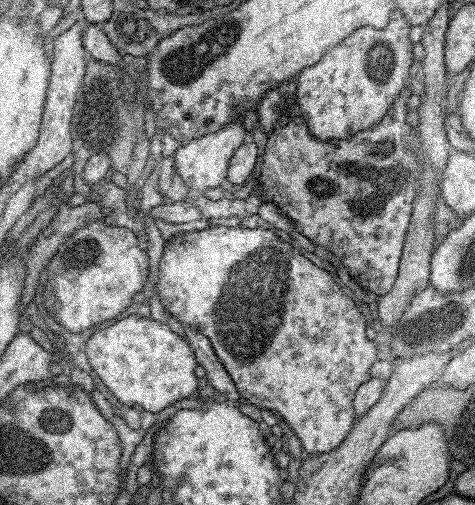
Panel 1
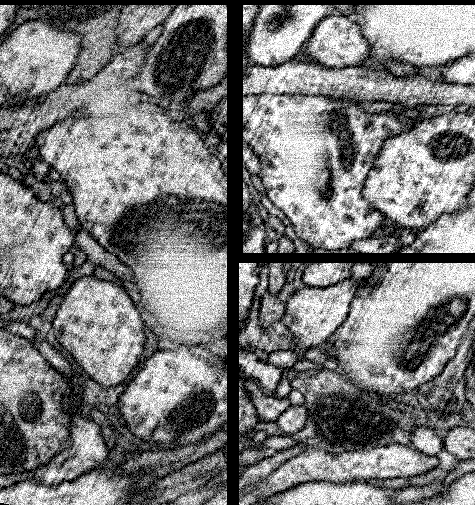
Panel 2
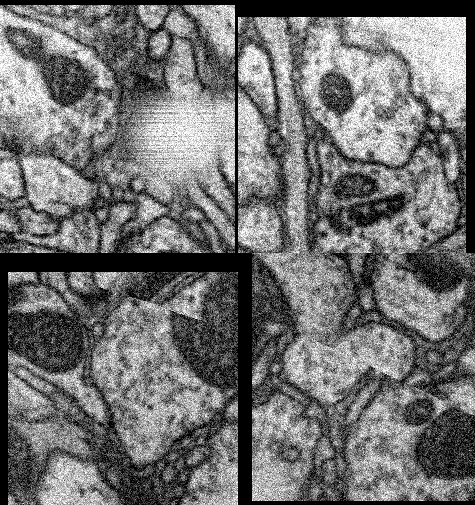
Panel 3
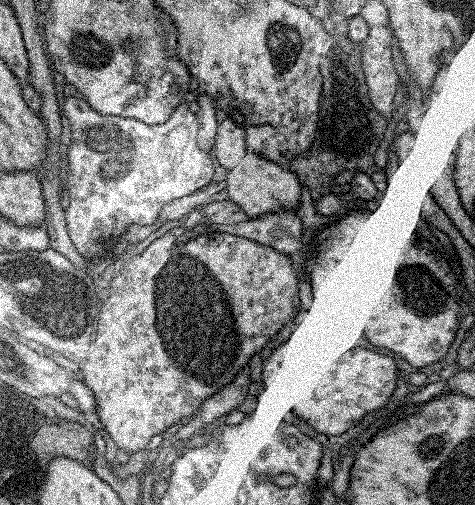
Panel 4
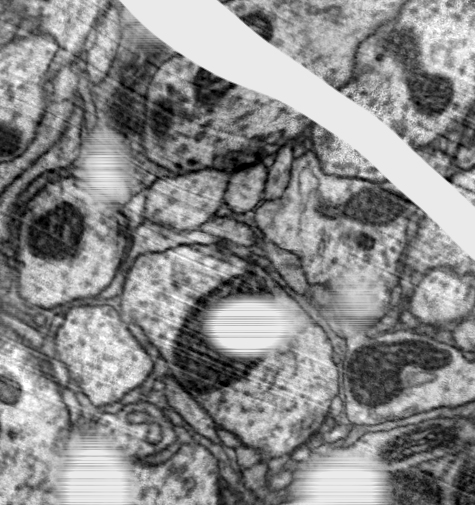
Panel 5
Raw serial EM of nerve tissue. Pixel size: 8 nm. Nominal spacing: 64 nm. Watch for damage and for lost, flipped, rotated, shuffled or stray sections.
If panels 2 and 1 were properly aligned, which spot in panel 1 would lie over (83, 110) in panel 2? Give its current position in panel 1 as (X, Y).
(359, 417)

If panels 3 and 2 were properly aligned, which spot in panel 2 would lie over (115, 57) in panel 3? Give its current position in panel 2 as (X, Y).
(425, 398)

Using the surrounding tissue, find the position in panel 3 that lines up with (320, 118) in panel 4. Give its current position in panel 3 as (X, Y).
(122, 127)

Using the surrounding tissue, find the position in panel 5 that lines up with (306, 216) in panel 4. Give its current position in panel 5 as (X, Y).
(140, 208)

